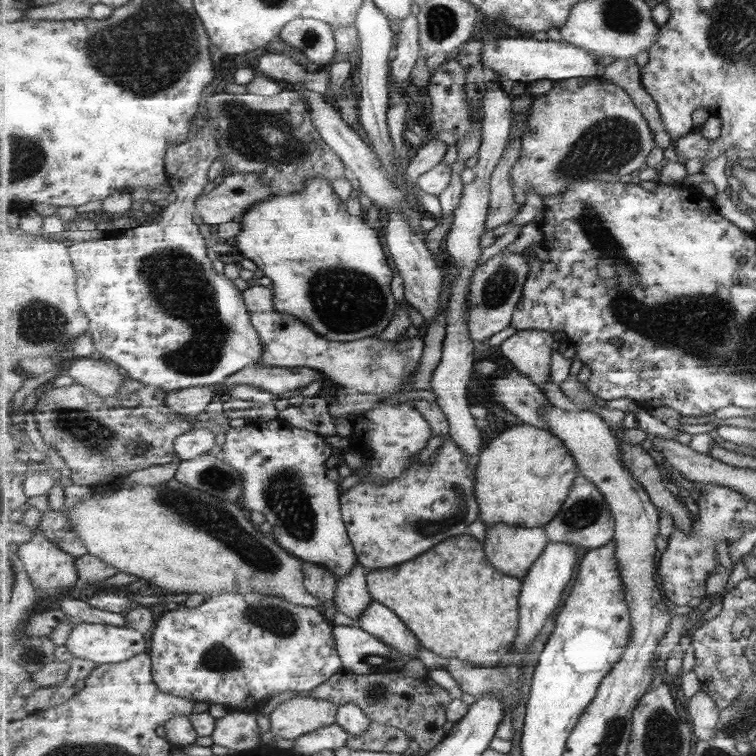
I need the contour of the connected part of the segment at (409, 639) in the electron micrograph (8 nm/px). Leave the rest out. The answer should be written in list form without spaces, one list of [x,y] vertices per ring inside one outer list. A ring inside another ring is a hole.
[[[374,600],[363,611],[358,624],[363,630],[377,635],[381,641],[385,641],[387,645],[401,651],[402,654],[417,658],[417,647],[422,643],[405,621],[387,605]]]

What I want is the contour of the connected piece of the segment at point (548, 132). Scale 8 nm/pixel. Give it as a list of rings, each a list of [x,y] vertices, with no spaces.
[[[603,77],[559,80],[551,92],[535,102],[530,110],[528,126],[523,136],[523,150],[517,164],[512,166],[510,181],[525,193],[529,188],[535,189],[543,198],[563,193],[563,189],[575,180],[617,183],[627,180],[639,168],[644,168],[655,147],[653,129],[625,88]]]

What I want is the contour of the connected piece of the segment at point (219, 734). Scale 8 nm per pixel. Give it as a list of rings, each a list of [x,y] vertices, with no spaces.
[[[231,711],[217,719],[212,736],[214,744],[240,753],[261,745],[261,732],[255,713]]]

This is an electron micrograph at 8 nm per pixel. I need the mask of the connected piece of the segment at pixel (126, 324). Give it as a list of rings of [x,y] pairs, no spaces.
[[[215,122],[202,123],[191,137],[181,143],[173,144],[166,155],[166,172],[168,173],[168,185],[177,195],[176,200],[170,203],[156,223],[137,225],[136,227],[120,231],[119,236],[103,236],[101,239],[82,241],[73,243],[70,247],[70,255],[74,268],[77,270],[77,292],[80,293],[82,308],[89,317],[91,327],[89,334],[93,337],[97,351],[104,358],[108,358],[111,363],[119,364],[126,376],[137,380],[139,383],[149,387],[164,389],[168,394],[178,391],[185,391],[187,388],[208,387],[214,384],[224,384],[229,378],[242,372],[244,368],[251,366],[261,359],[263,355],[263,342],[258,330],[253,326],[252,316],[247,308],[242,290],[237,288],[233,279],[227,278],[225,274],[217,272],[213,268],[211,258],[209,258],[209,240],[204,224],[197,224],[193,216],[197,216],[197,199],[205,192],[205,186],[209,184],[208,173],[212,164],[221,157],[221,144],[217,142],[217,126]]]

